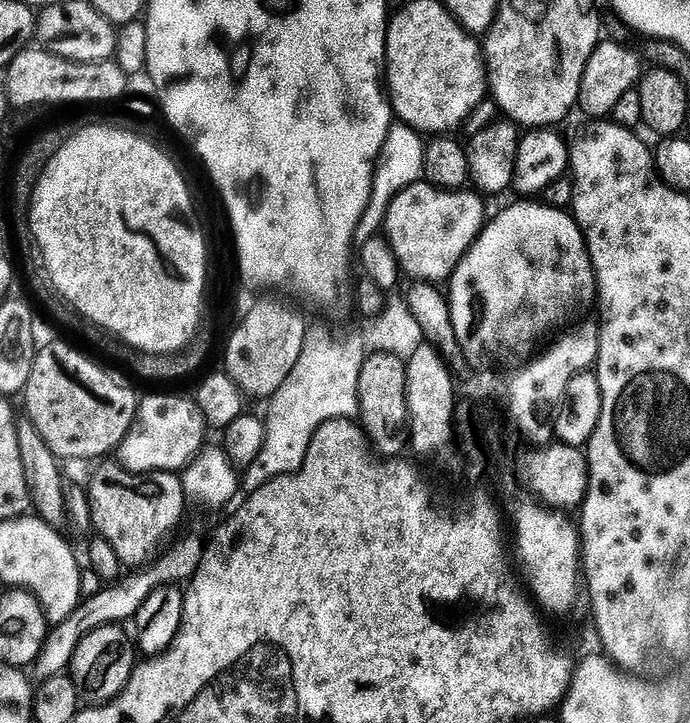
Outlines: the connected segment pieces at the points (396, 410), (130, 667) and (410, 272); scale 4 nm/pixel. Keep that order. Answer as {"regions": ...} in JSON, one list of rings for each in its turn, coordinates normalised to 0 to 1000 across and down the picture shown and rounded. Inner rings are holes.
{"regions":[[[[565,488],[532,491],[519,527],[522,550],[520,585],[528,593],[541,621],[552,632],[574,633],[580,624],[594,614],[594,577],[591,573],[591,546],[588,512],[591,499]]],[[[172,863],[148,866],[142,871],[130,871],[119,888],[113,888],[113,899],[107,899],[107,910],[101,934],[110,946],[117,964],[129,975],[143,976],[174,961],[174,956],[188,943],[191,929],[200,917],[200,896],[184,867]]],[[[619,252],[596,254],[577,267],[565,279],[554,321],[574,358],[583,362],[584,380],[619,389],[622,371],[632,382],[654,383],[704,308],[700,279],[688,264],[639,263]]]]}

